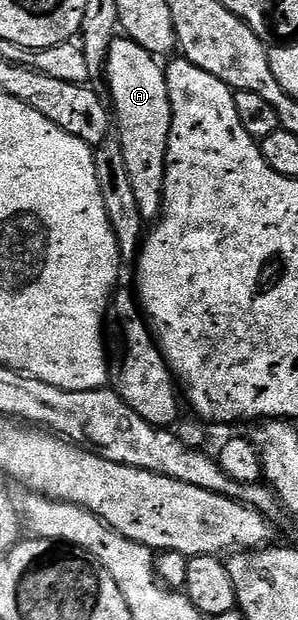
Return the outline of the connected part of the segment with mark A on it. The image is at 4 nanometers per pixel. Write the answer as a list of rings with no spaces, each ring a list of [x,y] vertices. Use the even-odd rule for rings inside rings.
[[[116,37],[108,45],[105,56],[106,83],[111,90],[109,103],[117,120],[117,135],[118,131],[120,135],[117,141],[123,150],[125,166],[129,168],[129,182],[133,185],[144,220],[154,221],[163,214],[167,146],[171,132],[171,102],[164,64],[132,39]]]

